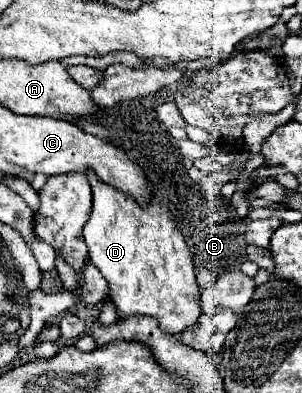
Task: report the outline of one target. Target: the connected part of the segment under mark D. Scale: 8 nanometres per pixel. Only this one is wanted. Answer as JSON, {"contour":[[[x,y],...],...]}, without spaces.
{"contour":[[[86,173],[92,187],[92,211],[84,225],[88,259],[108,281],[108,297],[116,305],[118,319],[130,315],[150,315],[164,333],[178,335],[200,317],[200,297],[194,277],[194,263],[184,237],[168,207],[154,197],[144,209],[134,205],[118,189]]]}

